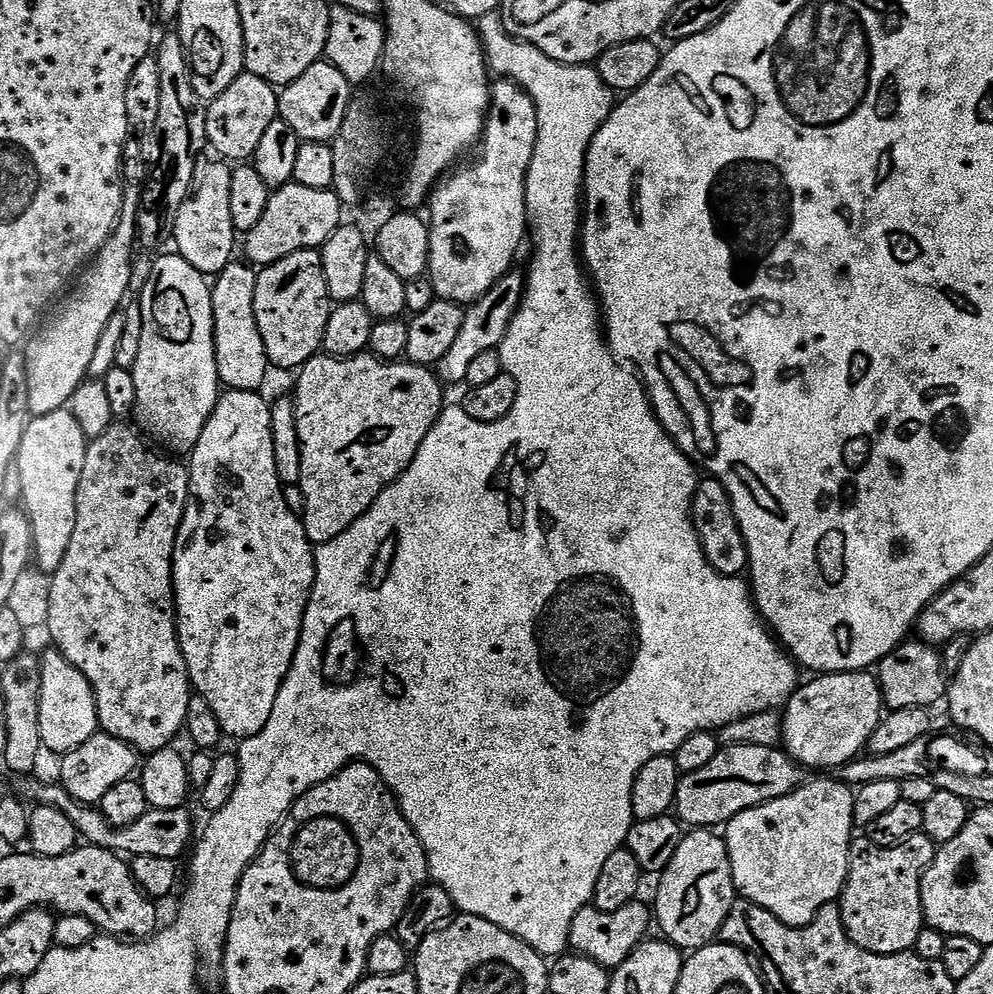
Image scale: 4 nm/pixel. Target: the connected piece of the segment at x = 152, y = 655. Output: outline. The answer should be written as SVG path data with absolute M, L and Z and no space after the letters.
M113 422L106 430L106 434L102 434L98 439L91 441L88 445L88 453L86 454L86 462L82 466L82 478L78 486L78 494L76 495L76 525L74 526L74 538L70 538L70 550L66 550L66 558L62 558L62 566L56 572L51 573L50 583L48 584L48 596L46 599L46 632L52 635L52 640L58 651L61 652L69 662L78 670L82 670L82 674L90 682L94 694L96 695L96 709L98 710L98 718L100 719L100 728L107 732L108 735L118 738L122 742L126 742L130 747L135 748L139 753L151 754L169 747L173 743L172 740L176 735L185 731L184 723L186 722L186 710L190 706L190 698L194 694L191 680L188 679L188 667L186 666L186 658L180 649L180 635L176 632L176 602L174 599L174 591L172 588L172 556L176 552L176 535L180 532L180 524L184 520L184 508L188 504L188 474L189 469L179 464L179 459L173 458L171 455L165 454L163 451L157 450L150 443L149 437L145 435L139 427L133 426L128 422Z

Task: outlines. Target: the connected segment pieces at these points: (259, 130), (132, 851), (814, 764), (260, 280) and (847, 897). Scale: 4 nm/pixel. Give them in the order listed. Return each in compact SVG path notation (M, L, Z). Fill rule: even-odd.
M245 71L206 108L206 140L212 143L217 157L228 162L244 162L258 150L262 136L270 124L278 119L280 101L273 85Z
M59 783L46 784L36 789L38 790L35 799L39 803L49 804L58 810L62 810L62 814L66 814L70 818L70 822L74 822L77 833L83 839L85 836L88 839L85 841L97 848L110 848L117 854L127 854L129 857L150 854L154 858L170 858L171 860L179 861L181 859L180 855L184 851L187 853L190 845L193 843L192 820L188 817L189 809L187 807L175 808L174 810L158 810L153 808L145 816L138 818L138 822L127 824L124 828L115 828L106 819L99 807L81 804ZM188 843L190 843L189 848Z
M871 671L830 672L817 675L809 684L801 683L788 697L782 708L782 748L797 764L805 769L833 768L839 770L851 760L857 759L867 749L870 734L886 712L884 695L880 693L880 681Z
M303 248L278 262L261 267L256 277L254 290L254 314L258 322L258 332L266 346L268 363L273 369L293 368L299 370L310 357L321 351L326 334L328 319L332 313L334 301L328 295L324 257L315 248Z
M921 834L890 848L879 848L874 843L867 847L855 849L848 880L838 901L844 929L862 950L883 956L912 952L918 934L926 927L920 884L924 880L924 871L932 865L938 845Z

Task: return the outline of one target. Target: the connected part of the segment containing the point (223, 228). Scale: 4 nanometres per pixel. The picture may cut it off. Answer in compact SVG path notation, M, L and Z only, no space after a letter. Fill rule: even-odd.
M201 159L197 163L196 179L190 198L178 210L171 230L174 240L176 236L175 251L182 258L186 258L186 262L190 262L194 270L203 272L208 278L215 277L227 264L233 263L232 251L235 248L237 251L238 248L238 233L230 214L232 168L227 163L212 160Z

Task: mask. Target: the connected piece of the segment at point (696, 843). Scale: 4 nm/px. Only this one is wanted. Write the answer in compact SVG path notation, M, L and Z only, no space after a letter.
M691 829L683 835L673 858L658 879L660 882L656 892L654 918L657 927L660 926L662 930L661 935L684 952L693 952L713 943L719 937L721 927L725 924L738 896L736 884L733 882L728 847L723 837L711 829Z

